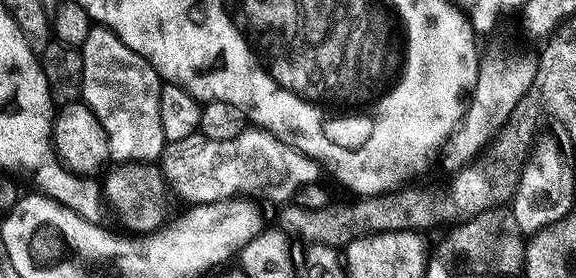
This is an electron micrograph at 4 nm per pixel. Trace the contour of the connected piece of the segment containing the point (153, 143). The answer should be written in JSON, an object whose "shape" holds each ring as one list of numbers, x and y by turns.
{"shape":[[93,26,89,38,81,45,83,53,82,103,88,104,97,114,101,126,109,138,111,160,115,162,155,162,162,157,167,144,165,130,161,130,161,90,163,84,159,71,141,54,129,50,117,34,102,26]]}

